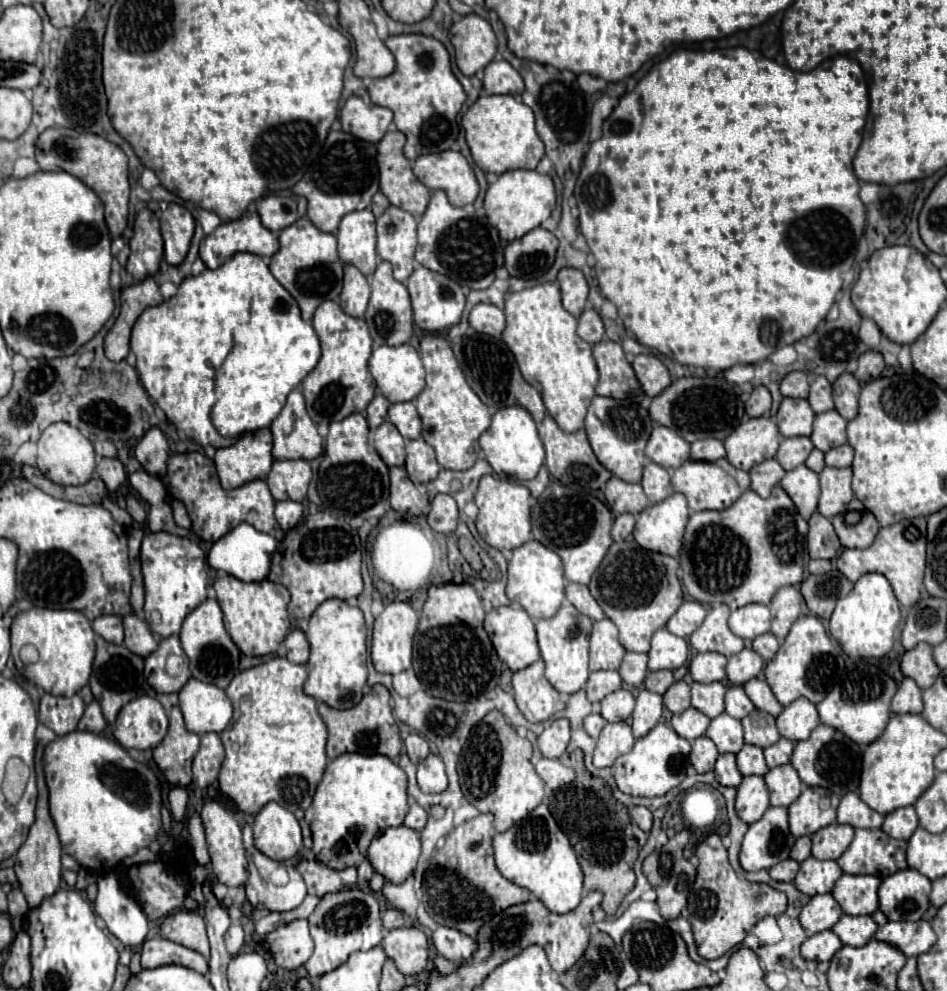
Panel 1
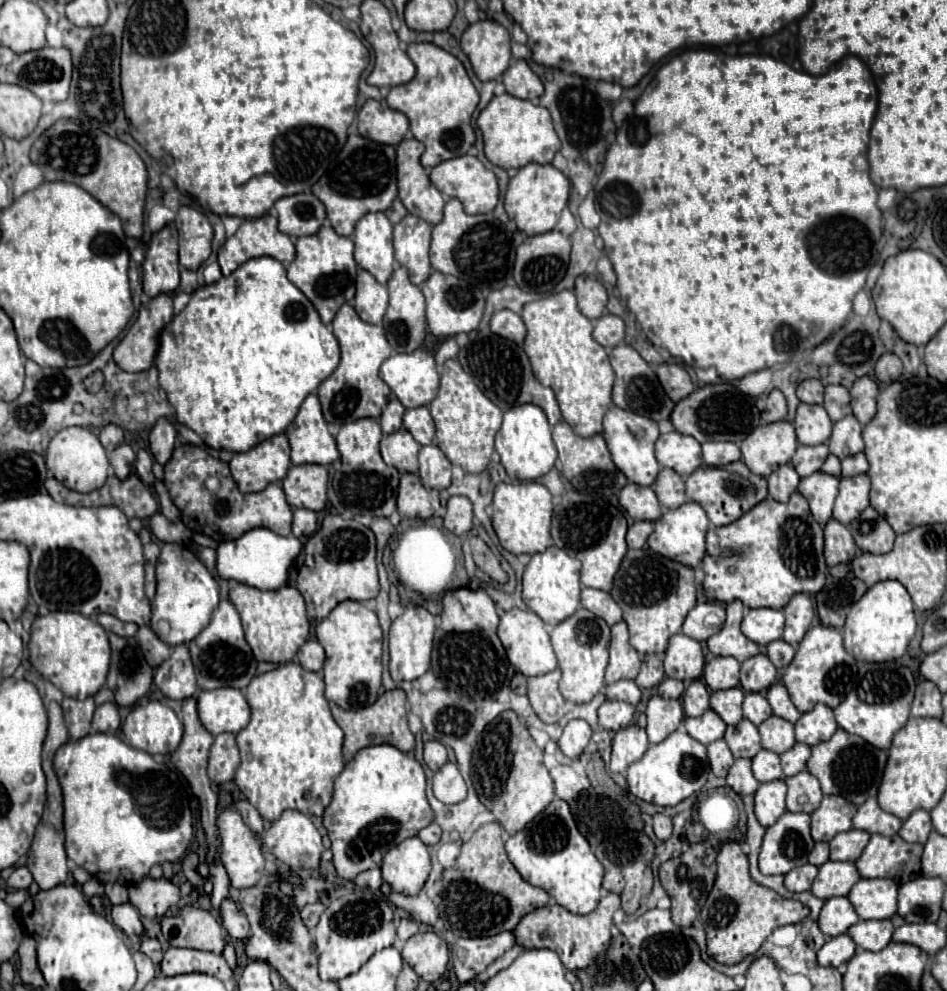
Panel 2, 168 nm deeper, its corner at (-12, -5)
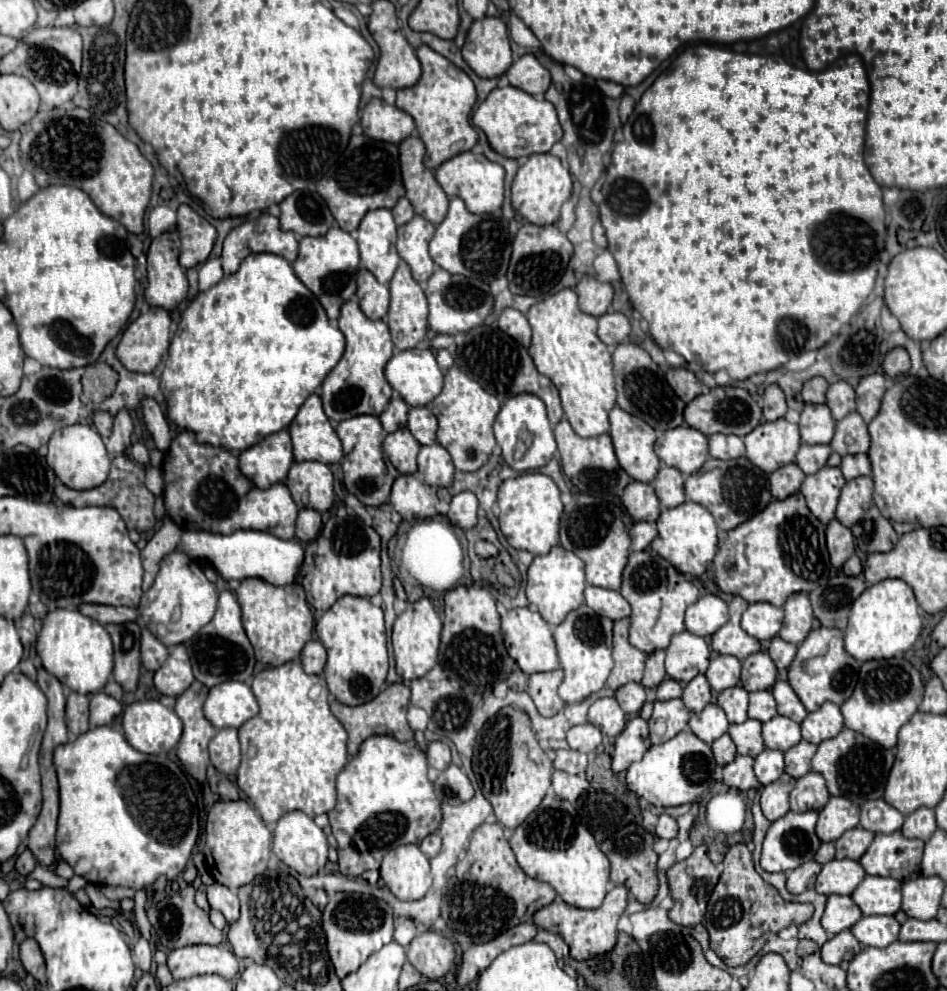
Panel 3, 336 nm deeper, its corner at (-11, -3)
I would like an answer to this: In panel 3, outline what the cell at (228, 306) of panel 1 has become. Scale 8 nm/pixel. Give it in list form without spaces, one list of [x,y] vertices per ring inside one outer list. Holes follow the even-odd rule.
[[[250,254],[238,272],[200,292],[182,312],[160,378],[168,418],[178,428],[192,430],[198,442],[242,452],[268,434],[288,428],[302,402],[320,388],[342,354],[344,334],[330,326],[318,298],[298,280],[292,266],[278,254]]]

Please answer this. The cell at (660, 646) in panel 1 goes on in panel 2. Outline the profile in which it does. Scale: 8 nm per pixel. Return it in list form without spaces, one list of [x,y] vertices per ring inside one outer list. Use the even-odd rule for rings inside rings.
[[[675,634],[669,640],[669,648],[665,652],[665,674],[677,680],[695,680],[703,674],[705,656],[703,648],[697,640]]]

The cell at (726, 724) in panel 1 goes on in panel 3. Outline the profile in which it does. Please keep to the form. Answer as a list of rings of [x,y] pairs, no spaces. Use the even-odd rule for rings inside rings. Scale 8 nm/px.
[[[748,718],[742,724],[732,724],[728,734],[734,740],[738,754],[742,756],[758,756],[764,750],[764,742],[762,742],[762,734],[760,734],[762,724],[758,720]]]

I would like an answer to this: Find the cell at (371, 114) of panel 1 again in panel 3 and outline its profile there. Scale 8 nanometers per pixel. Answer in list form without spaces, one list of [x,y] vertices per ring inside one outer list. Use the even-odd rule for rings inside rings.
[[[372,98],[360,118],[364,134],[382,142],[400,144],[414,132],[414,120],[404,110],[386,104],[380,98]]]

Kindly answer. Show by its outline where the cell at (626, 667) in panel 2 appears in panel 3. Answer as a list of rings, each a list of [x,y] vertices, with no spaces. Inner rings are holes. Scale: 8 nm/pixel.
[[[628,618],[614,622],[612,642],[614,642],[614,648],[612,648],[614,668],[608,676],[608,686],[616,690],[628,682],[640,682],[646,654],[628,642]]]

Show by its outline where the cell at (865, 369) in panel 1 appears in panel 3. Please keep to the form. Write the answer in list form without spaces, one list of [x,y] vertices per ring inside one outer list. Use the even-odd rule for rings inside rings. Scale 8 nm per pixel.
[[[894,348],[886,354],[882,362],[882,370],[888,378],[898,378],[910,370],[910,356],[904,348]]]

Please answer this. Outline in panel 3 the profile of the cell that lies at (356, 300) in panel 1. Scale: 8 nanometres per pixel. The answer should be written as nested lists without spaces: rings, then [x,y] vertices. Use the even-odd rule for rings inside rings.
[[[366,268],[358,270],[358,292],[356,292],[360,310],[370,318],[370,320],[382,320],[388,312],[388,286],[380,284]]]

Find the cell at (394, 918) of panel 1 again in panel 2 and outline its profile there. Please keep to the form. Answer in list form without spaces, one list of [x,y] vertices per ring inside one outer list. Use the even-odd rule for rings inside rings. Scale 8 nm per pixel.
[[[401,920],[399,922],[399,928],[397,928],[397,936],[405,942],[405,940],[409,940],[413,934],[417,934],[417,930],[419,930],[419,926],[417,926],[417,922],[415,920]]]

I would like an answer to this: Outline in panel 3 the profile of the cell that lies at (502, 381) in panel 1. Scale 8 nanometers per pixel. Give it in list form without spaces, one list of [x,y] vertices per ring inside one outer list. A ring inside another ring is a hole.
[[[482,324],[482,326],[466,332],[464,340],[460,340],[460,346],[456,352],[456,366],[462,372],[466,372],[472,380],[476,380],[488,394],[496,396],[502,404],[508,398],[518,396],[518,394],[534,394],[546,404],[548,418],[552,424],[556,424],[564,414],[556,386],[536,370],[528,350],[522,344],[518,344],[514,338],[506,336],[496,326]]]

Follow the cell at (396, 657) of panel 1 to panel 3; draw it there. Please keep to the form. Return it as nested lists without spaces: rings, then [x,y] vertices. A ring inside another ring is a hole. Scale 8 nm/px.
[[[420,598],[412,602],[398,618],[392,630],[392,646],[394,646],[394,658],[396,658],[396,672],[406,682],[424,676],[430,668],[438,662],[438,644],[440,644],[440,630],[442,622],[430,604],[428,598]]]

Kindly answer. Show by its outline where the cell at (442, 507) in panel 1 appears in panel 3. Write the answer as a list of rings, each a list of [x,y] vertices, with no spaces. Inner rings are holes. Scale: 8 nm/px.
[[[460,492],[452,498],[450,512],[446,516],[452,522],[452,526],[468,530],[476,526],[476,510],[478,510],[476,496],[472,492]]]

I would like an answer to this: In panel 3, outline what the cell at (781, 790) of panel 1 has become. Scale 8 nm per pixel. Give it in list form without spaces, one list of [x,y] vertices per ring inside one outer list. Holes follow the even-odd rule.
[[[808,772],[806,776],[796,780],[794,790],[790,792],[790,810],[792,812],[806,812],[806,810],[820,810],[828,802],[830,794],[826,790],[824,778],[818,772]]]

